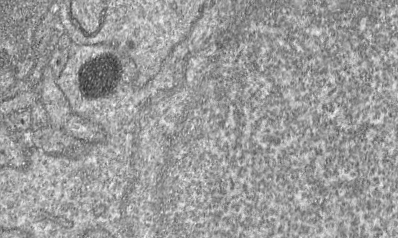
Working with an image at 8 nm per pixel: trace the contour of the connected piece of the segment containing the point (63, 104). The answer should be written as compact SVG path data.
M49 65L43 69L42 90L39 97L48 114L49 124L62 129L73 112L64 93L58 87L57 78Z

